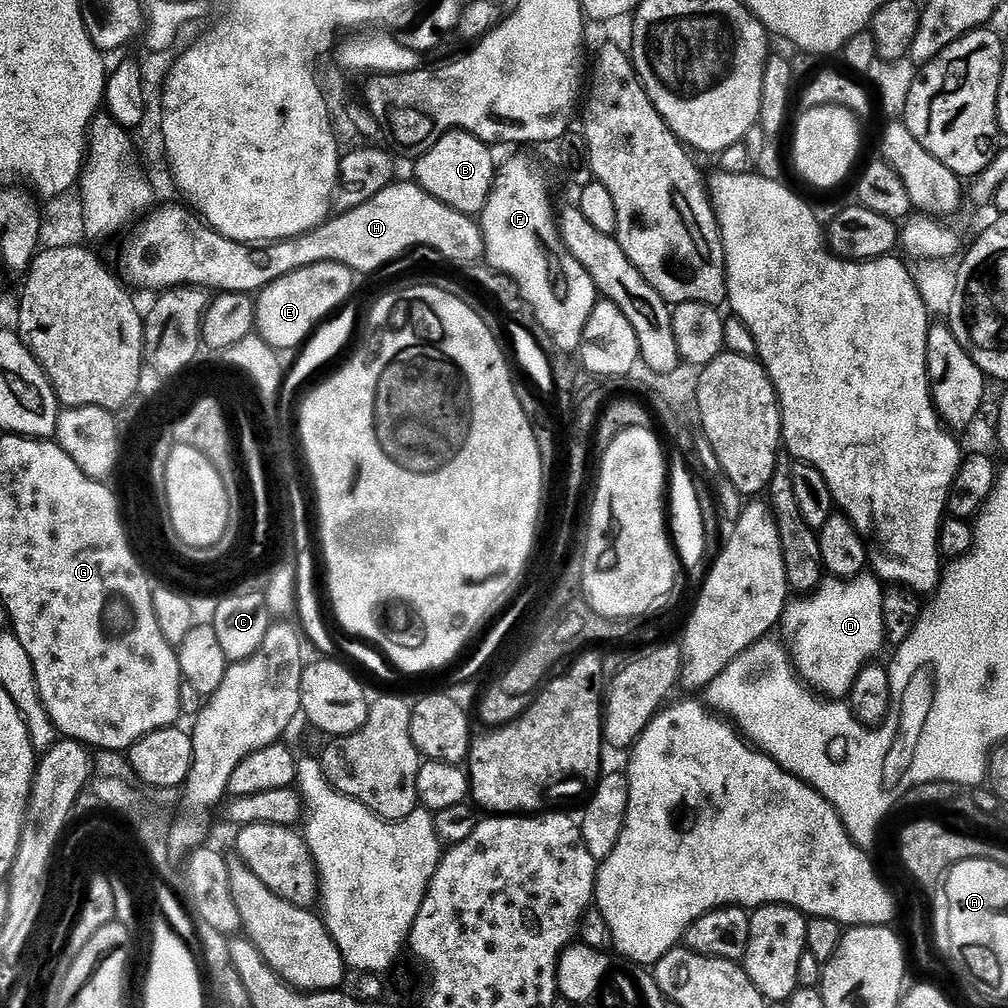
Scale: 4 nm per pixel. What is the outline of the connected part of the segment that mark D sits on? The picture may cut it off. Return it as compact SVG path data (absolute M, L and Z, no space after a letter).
M875 575L856 576L853 580L825 579L824 583L811 596L789 599L782 617L783 639L787 642L791 657L799 675L817 693L828 698L844 698L851 693L854 682L865 664L880 647L885 647L884 627L882 626L882 598L885 589Z

